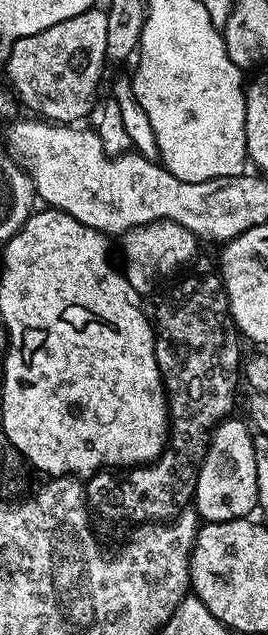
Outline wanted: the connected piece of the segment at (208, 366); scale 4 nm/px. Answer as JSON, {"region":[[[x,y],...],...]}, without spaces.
{"region":[[[221,276],[190,277],[183,285],[157,294],[154,310],[149,310],[150,325],[154,328],[156,363],[160,367],[162,385],[166,388],[166,406],[170,412],[170,440],[157,461],[141,467],[130,467],[121,472],[103,469],[85,482],[86,504],[91,514],[114,525],[148,525],[173,521],[183,509],[193,502],[198,469],[206,457],[214,428],[231,416],[234,409],[234,388],[240,385],[240,334],[230,314],[230,304]]]}

